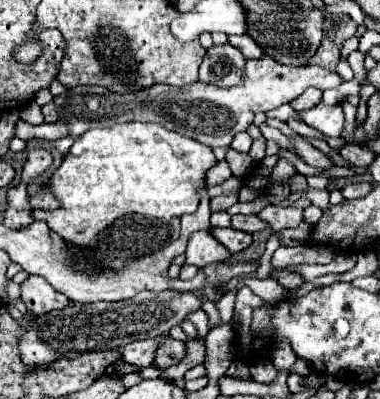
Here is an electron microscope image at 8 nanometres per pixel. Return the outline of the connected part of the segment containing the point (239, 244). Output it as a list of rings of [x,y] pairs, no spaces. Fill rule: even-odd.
[[[211,228],[211,232],[213,232],[213,236],[217,236],[219,242],[221,242],[227,250],[231,250],[231,252],[243,252],[243,250],[249,248],[251,242],[253,242],[251,234],[239,232],[239,230],[235,230],[235,228]]]

